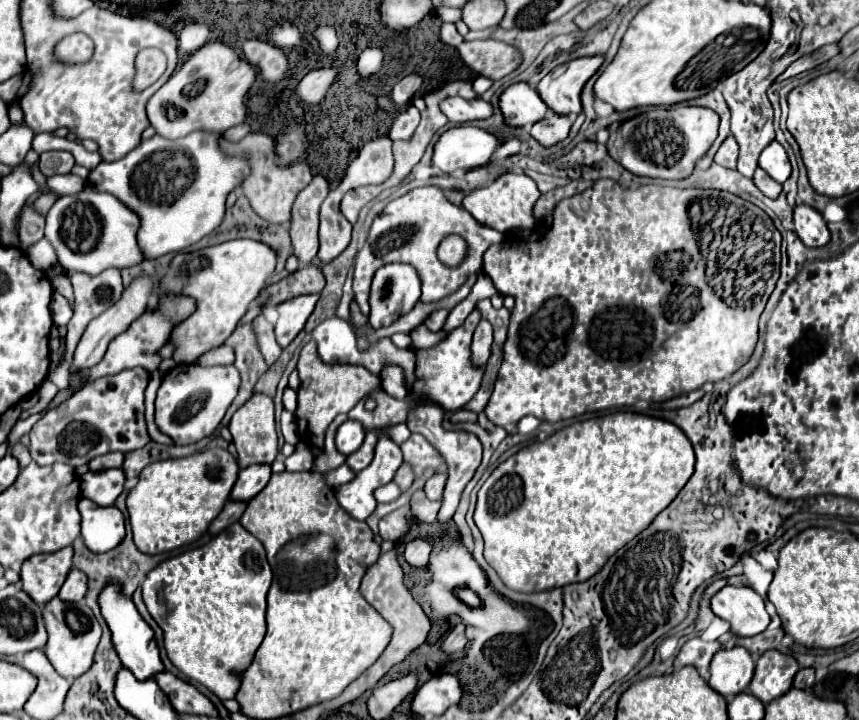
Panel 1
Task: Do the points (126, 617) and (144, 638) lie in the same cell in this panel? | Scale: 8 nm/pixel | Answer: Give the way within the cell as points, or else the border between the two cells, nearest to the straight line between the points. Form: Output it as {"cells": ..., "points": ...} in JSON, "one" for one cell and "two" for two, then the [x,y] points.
{"cells":"one","points":[[139,637]]}

